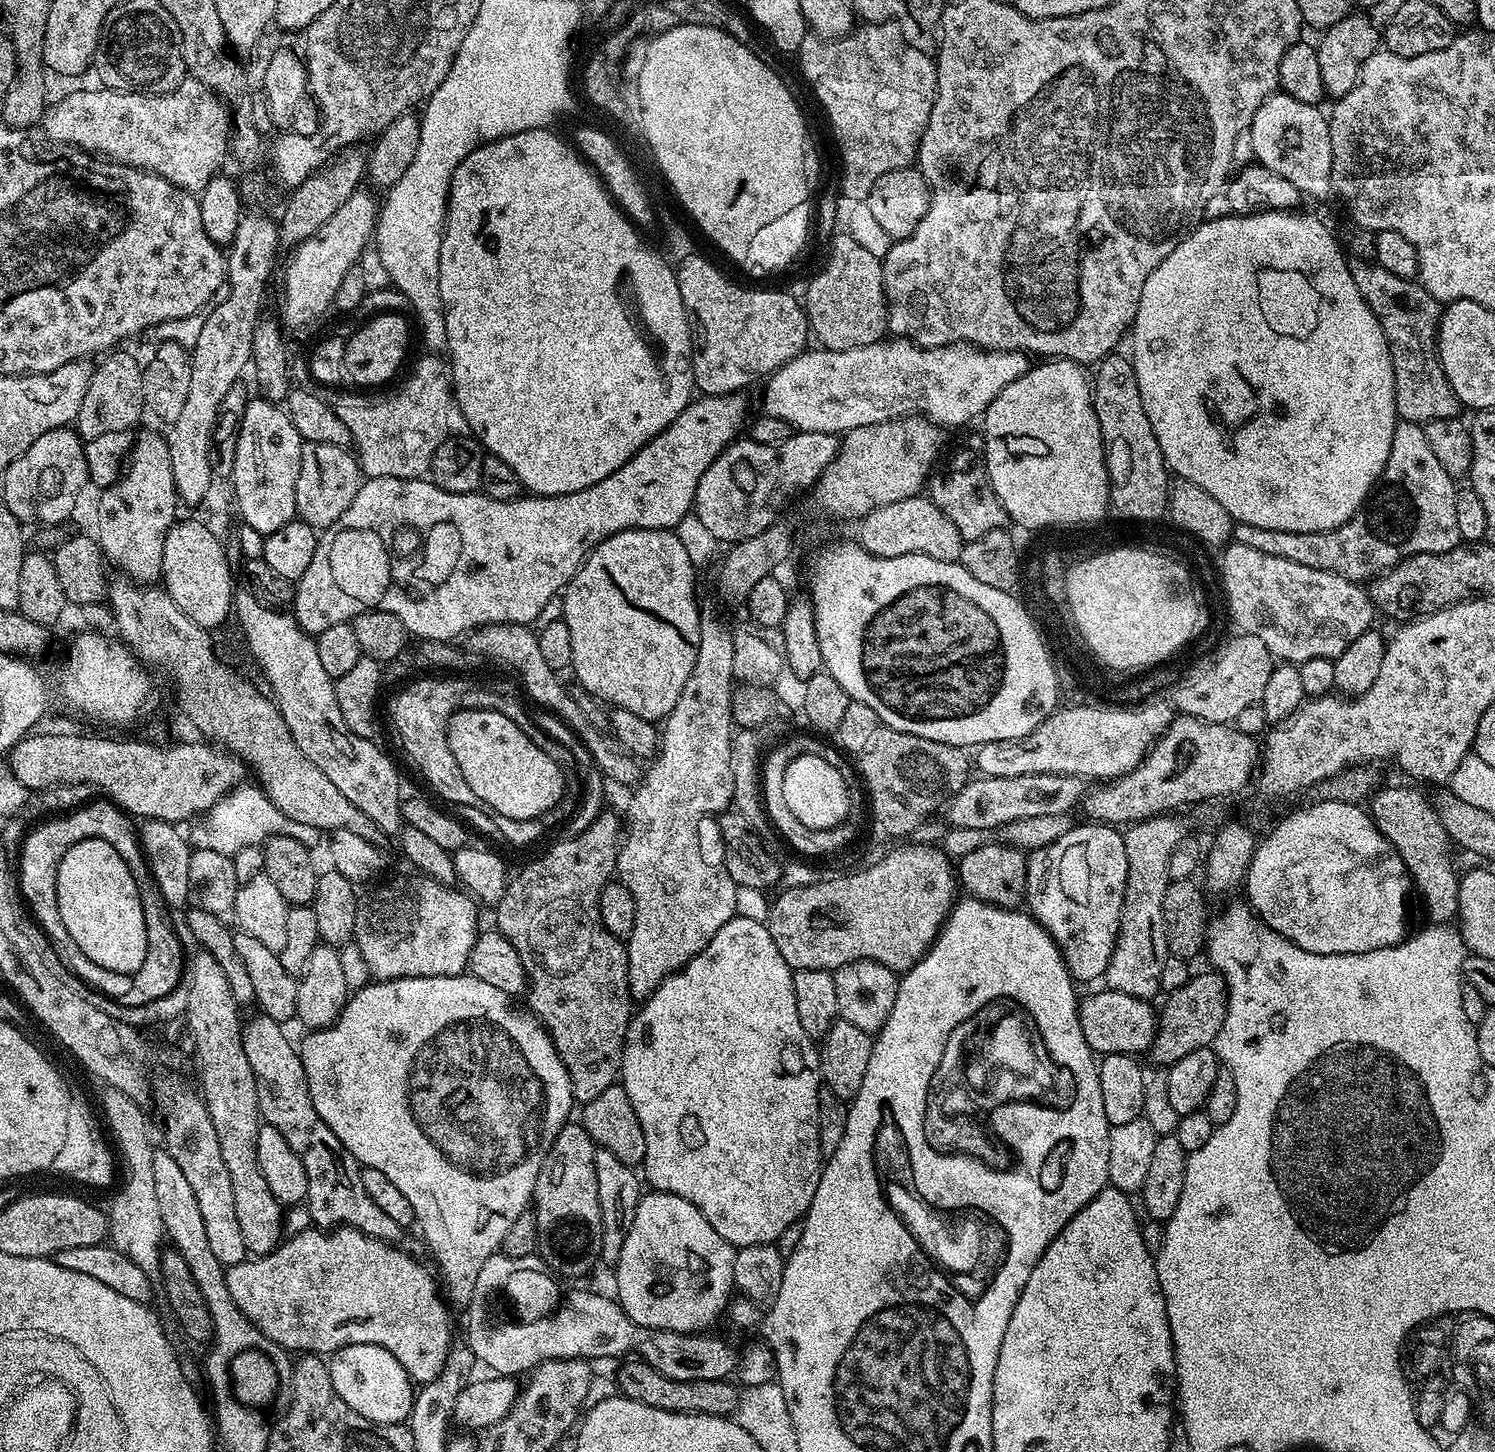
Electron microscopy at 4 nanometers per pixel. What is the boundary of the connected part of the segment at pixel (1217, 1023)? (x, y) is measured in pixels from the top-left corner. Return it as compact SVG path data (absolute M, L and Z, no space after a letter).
M1207 970L1193 975L1178 990L1167 993L1164 1009L1161 1007L1156 1022L1156 1036L1152 1040L1150 1057L1156 1066L1170 1066L1178 1058L1186 1058L1199 1048L1216 1043L1216 1036L1222 1030L1222 1022L1228 1013L1228 994L1220 996L1220 984L1223 976L1215 970Z

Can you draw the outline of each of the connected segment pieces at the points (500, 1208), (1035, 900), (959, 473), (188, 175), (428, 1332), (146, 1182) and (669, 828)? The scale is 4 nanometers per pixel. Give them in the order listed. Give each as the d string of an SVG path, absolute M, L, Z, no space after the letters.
M465 974L463 976L435 976L434 978L402 978L401 980L382 980L379 982L369 982L364 988L355 989L348 997L348 1004L342 1010L342 1014L336 1023L328 1028L318 1028L307 1033L308 1037L304 1041L299 1041L298 1051L300 1061L304 1067L304 1073L308 1079L308 1089L310 1090L310 1098L314 1102L314 1110L318 1110L318 1114L322 1118L322 1122L326 1122L326 1126L330 1126L330 1130L334 1130L334 1134L338 1134L338 1138L342 1142L342 1146L346 1146L346 1150L350 1150L350 1154L365 1168L373 1168L374 1170L382 1170L382 1174L386 1174L386 1178L390 1178L390 1182L394 1182L394 1186L398 1186L398 1190L402 1190L402 1194L406 1194L406 1198L410 1198L410 1206L414 1206L414 1214L416 1215L416 1224L420 1232L424 1235L424 1240L428 1243L430 1251L436 1255L436 1264L440 1267L439 1275L442 1282L448 1286L446 1288L446 1296L453 1305L461 1304L467 1306L472 1303L472 1295L474 1294L474 1286L478 1283L478 1274L482 1270L482 1266L486 1266L486 1262L491 1256L497 1255L501 1251L501 1244L506 1232L519 1216L526 1212L529 1205L532 1204L532 1191L536 1185L538 1174L542 1170L542 1162L546 1158L546 1154L550 1150L550 1146L554 1142L554 1138L558 1138L558 1134L564 1129L565 1124L569 1123L568 1116L574 1109L574 1101L572 1098L572 1086L570 1084L570 1074L566 1070L566 1066L562 1062L562 1058L558 1058L558 1050L554 1046L554 1042L550 1038L550 1034L544 1028L543 1024L532 1015L531 1011L522 1009L516 1005L517 1001L506 995L502 990L497 990L494 986L489 986L487 982L482 982L476 976Z
M1099 822L1077 823L1068 833L1062 835L1053 844L1046 845L1036 851L1029 851L1028 858L1028 895L1026 897L1027 911L1033 916L1046 931L1052 935L1052 940L1060 948L1060 953L1064 955L1064 962L1068 966L1068 973L1072 975L1073 981L1097 980L1099 981L1108 969L1108 963L1112 957L1112 951L1116 948L1116 936L1120 933L1120 915L1124 905L1124 895L1126 894L1126 874L1128 873L1128 863L1126 862L1126 846L1123 835L1113 825Z
M964 448L946 460L933 468L932 475L928 478L927 499L932 500L934 506L938 506L938 510L942 510L946 518L950 518L950 522L954 522L958 534L966 542L982 538L982 534L990 534L990 530L1004 528L1009 523L1009 518L988 481L983 455L977 449L975 452L972 448Z
M185 78L165 94L95 87L49 103L42 121L43 135L49 141L157 172L176 188L193 194L203 192L221 171L220 163L230 152L230 108L202 82Z
M308 1226L305 1232L300 1232L297 1236L290 1237L289 1240L287 1237L280 1247L275 1248L273 1252L268 1252L265 1256L245 1258L242 1263L231 1265L225 1271L224 1277L226 1278L226 1286L230 1290L230 1298L234 1298L234 1306L238 1306L238 1310L242 1310L242 1314L246 1314L246 1318L250 1318L250 1322L260 1328L266 1338L278 1342L283 1348L287 1348L296 1354L331 1354L338 1351L339 1348L345 1348L351 1344L382 1346L386 1350L390 1350L390 1354L394 1354L394 1358L398 1358L398 1362L402 1362L402 1366L412 1380L413 1385L423 1386L440 1377L446 1366L446 1358L454 1347L452 1324L448 1321L449 1305L446 1303L441 1289L440 1292L436 1289L436 1282L438 1286L437 1277L435 1275L432 1277L428 1273L427 1266L419 1264L410 1253L403 1252L402 1249L396 1247L400 1246L387 1240L367 1236L353 1228L341 1226L331 1230L321 1230L315 1226Z
M102 1088L102 1118L118 1142L118 1148L128 1162L129 1176L115 1196L109 1217L109 1239L114 1248L137 1263L146 1276L157 1281L160 1277L160 1254L164 1246L164 1223L155 1193L153 1154L156 1146L152 1144L150 1124L143 1108L137 1101L122 1094L117 1088Z
M707 606L701 607L700 609L700 637L698 638L698 658L694 662L694 670L690 670L690 678L686 678L686 686L682 690L682 698L678 698L678 702L674 706L674 710L669 714L668 717L663 721L662 731L658 736L658 755L651 761L652 769L645 771L643 773L642 779L635 785L634 790L636 793L632 796L632 801L628 804L628 820L626 816L626 831L622 836L622 843L620 846L620 853L616 859L616 872L618 873L619 883L625 884L630 890L630 894L634 894L634 906L636 907L636 913L634 914L634 930L627 938L626 947L628 950L628 989L632 995L633 1001L643 1002L648 999L649 996L654 994L654 990L660 985L662 981L665 980L667 976L671 976L673 972L680 971L685 964L689 964L695 956L698 955L702 950L706 950L706 946L710 946L710 942L714 938L714 934L718 934L718 930L722 930L722 926L726 926L726 922L730 922L732 917L736 915L735 900L736 900L736 890L737 885L735 881L732 880L730 874L727 872L727 866L724 863L724 844L723 838L720 833L720 821L717 817L721 813L729 811L733 807L734 801L732 799L732 791L734 790L734 778L730 774L730 746L732 745L732 738L734 735L734 681L736 680L736 675L734 674L734 638L732 637L733 629L731 627L727 628L722 621L716 617L716 612L712 608L707 608Z

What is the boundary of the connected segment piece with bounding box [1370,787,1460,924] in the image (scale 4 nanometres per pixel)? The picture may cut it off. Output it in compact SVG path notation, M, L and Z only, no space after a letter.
M1384 788L1371 797L1370 815L1376 821L1376 826L1380 833L1384 835L1396 848L1396 852L1402 858L1405 868L1408 869L1408 875L1411 883L1418 891L1424 895L1424 904L1428 907L1428 912L1432 915L1430 918L1432 924L1448 924L1457 919L1458 910L1458 890L1460 889L1460 876L1456 868L1452 865L1451 852L1454 852L1454 845L1449 840L1442 822L1438 818L1433 801L1428 800L1416 788Z

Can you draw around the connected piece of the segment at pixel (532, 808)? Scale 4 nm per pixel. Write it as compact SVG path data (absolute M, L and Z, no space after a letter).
M460 708L448 723L448 741L470 790L474 790L493 812L506 814L506 818L541 817L550 812L565 793L566 779L560 773L561 765L552 760L550 754L542 754L506 714Z

